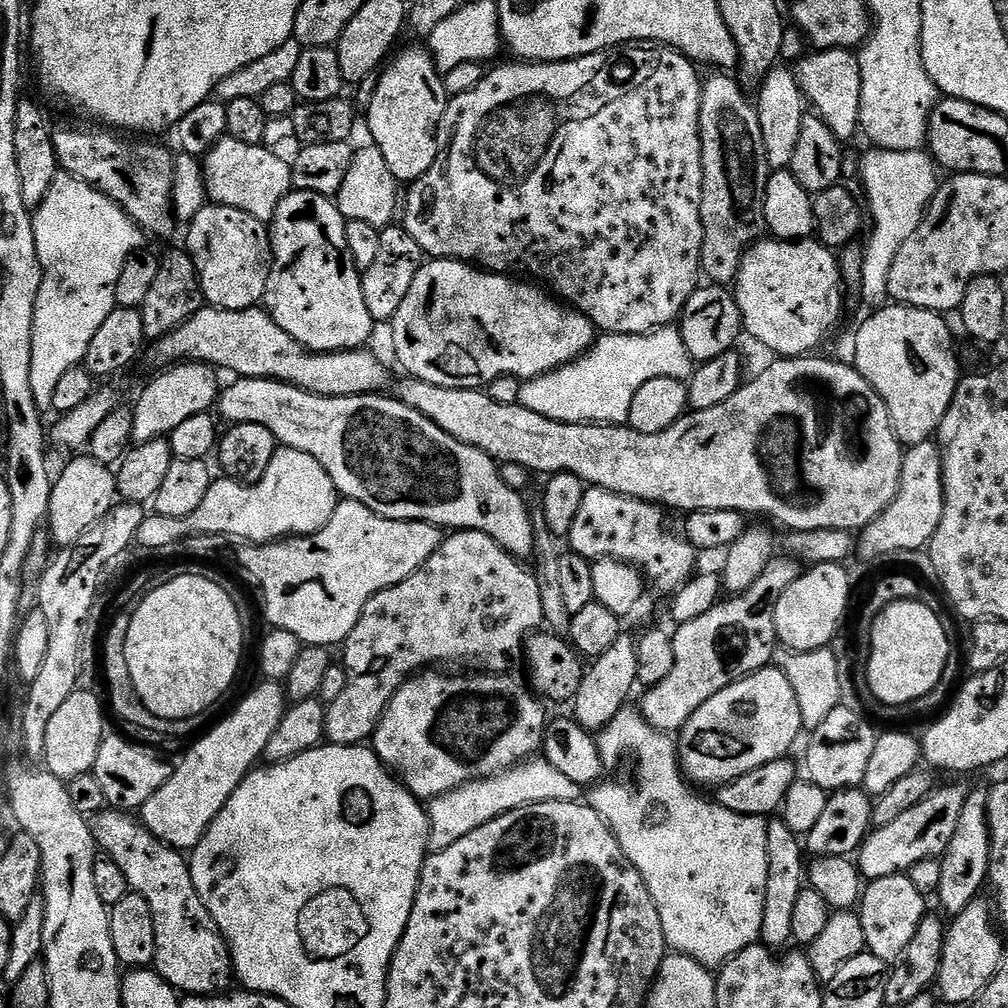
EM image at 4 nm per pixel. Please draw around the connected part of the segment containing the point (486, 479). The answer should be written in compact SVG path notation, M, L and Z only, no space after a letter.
M236 378L231 382L233 384L218 396L219 419L228 420L229 425L264 426L274 434L277 445L311 454L328 471L337 493L344 494L348 480L352 480L347 499L366 505L371 512L387 520L421 520L441 530L487 532L498 546L513 556L533 555L537 529L528 521L528 508L523 498L500 477L501 465L482 450L458 442L458 438L446 434L430 422L427 415L406 406L399 398L391 400L384 396L388 394L315 396L313 392L304 392L279 380L258 378Z

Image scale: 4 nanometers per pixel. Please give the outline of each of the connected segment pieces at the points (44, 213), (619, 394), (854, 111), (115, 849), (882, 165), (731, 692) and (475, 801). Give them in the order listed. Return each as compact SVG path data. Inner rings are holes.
M67 174L57 175L57 180L48 188L48 193L44 196L44 201L40 204L40 209L35 209L32 217L32 229L34 230L34 238L36 239L36 249L38 250L38 258L40 259L40 268L44 272L44 281L40 287L40 293L36 299L36 309L34 310L34 326L32 327L32 386L36 400L41 406L51 405L54 394L61 387L62 381L67 377L67 372L77 364L83 365L84 355L90 350L90 342L94 342L94 334L98 334L102 322L106 322L106 318L110 318L110 314L118 307L116 298L116 288L119 285L119 279L122 278L124 267L137 253L145 246L144 239L146 233L140 225L135 224L127 214L122 211L106 194L102 194L94 186L90 186L86 182L82 182L78 178Z
M669 326L654 332L647 333L642 336L614 336L604 334L599 340L580 357L579 360L572 361L571 364L564 365L563 368L557 368L555 372L547 372L545 376L537 376L534 380L521 383L520 396L518 396L519 404L526 410L534 410L534 414L542 414L551 420L557 420L559 424L613 424L615 426L624 426L628 424L628 415L630 414L630 406L634 402L634 398L638 394L638 390L642 390L642 386L646 386L646 382L654 382L655 380L682 380L687 381L694 371L694 361L688 352L688 348L684 345L684 337L679 331L675 332L675 327Z
M849 49L817 51L803 60L796 70L799 89L807 101L815 106L815 113L827 124L839 141L846 142L859 133L861 112L861 68L859 57Z
M105 810L97 812L91 817L90 827L92 837L96 839L96 847L107 859L114 861L118 870L126 874L126 882L129 889L135 895L146 898L146 902L152 911L152 921L156 931L156 959L155 967L160 967L160 972L176 988L181 988L184 994L216 994L228 983L233 983L234 969L232 957L228 951L227 943L220 935L220 929L212 921L212 915L208 913L208 905L200 901L200 895L196 893L196 887L192 881L194 872L189 861L184 860L177 849L163 844L159 838L135 815L124 810Z
M871 150L864 156L860 164L860 176L864 179L864 192L868 195L868 208L872 211L872 237L863 249L864 257L868 260L868 297L863 303L872 300L869 309L879 310L889 303L890 293L888 280L891 277L893 268L896 267L902 253L905 251L908 239L920 228L924 220L924 211L932 204L936 196L936 172L937 165L933 157L927 151L919 152L885 152L883 150Z
M766 666L744 680L735 680L726 690L710 698L688 719L678 736L678 763L683 775L689 781L719 786L737 780L750 770L758 770L772 760L783 760L789 754L792 743L800 736L800 727L806 724L806 718L800 713L800 702L794 686L788 681L783 667Z
M540 758L531 759L501 772L498 776L491 776L488 780L475 780L473 784L464 784L455 788L453 792L447 792L445 796L438 796L431 801L426 808L428 819L432 821L431 847L436 850L448 848L454 842L466 838L466 834L478 830L486 822L531 804L555 800L577 803L581 799L580 792L581 785L566 778L566 774L562 774L560 768L555 768L553 764Z

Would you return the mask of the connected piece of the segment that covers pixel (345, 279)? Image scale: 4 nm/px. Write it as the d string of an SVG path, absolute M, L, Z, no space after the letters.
M299 190L289 192L287 198L278 206L278 210L270 222L270 239L272 242L275 270L269 271L268 273L268 290L264 293L263 303L266 305L266 311L272 317L274 323L282 326L282 330L286 330L286 334L290 334L290 338L297 340L309 352L351 354L363 349L367 345L364 343L372 336L374 321L364 301L364 285L362 283L361 273L357 271L355 265L352 263L351 256L349 256L346 221L344 215L340 213L340 207L336 204L335 199L323 196L322 194L314 194L313 192L302 192Z

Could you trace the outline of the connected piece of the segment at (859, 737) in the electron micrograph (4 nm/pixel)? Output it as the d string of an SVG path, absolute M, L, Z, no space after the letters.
M847 706L835 708L834 711L815 725L816 733L808 744L807 779L825 792L833 794L844 789L859 789L866 778L866 768L870 758L874 758L874 746L878 735L856 712Z

